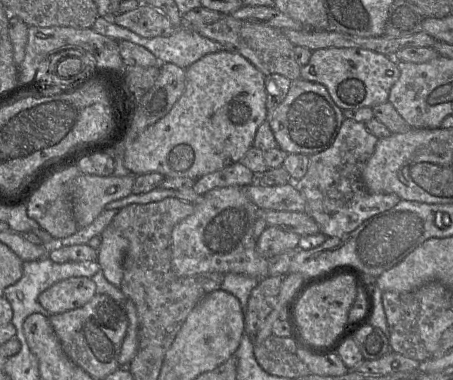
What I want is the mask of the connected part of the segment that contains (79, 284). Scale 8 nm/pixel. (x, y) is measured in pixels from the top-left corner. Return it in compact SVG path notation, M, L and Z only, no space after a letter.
M70 277L43 291L38 302L53 315L80 308L96 294L96 284L91 278Z

